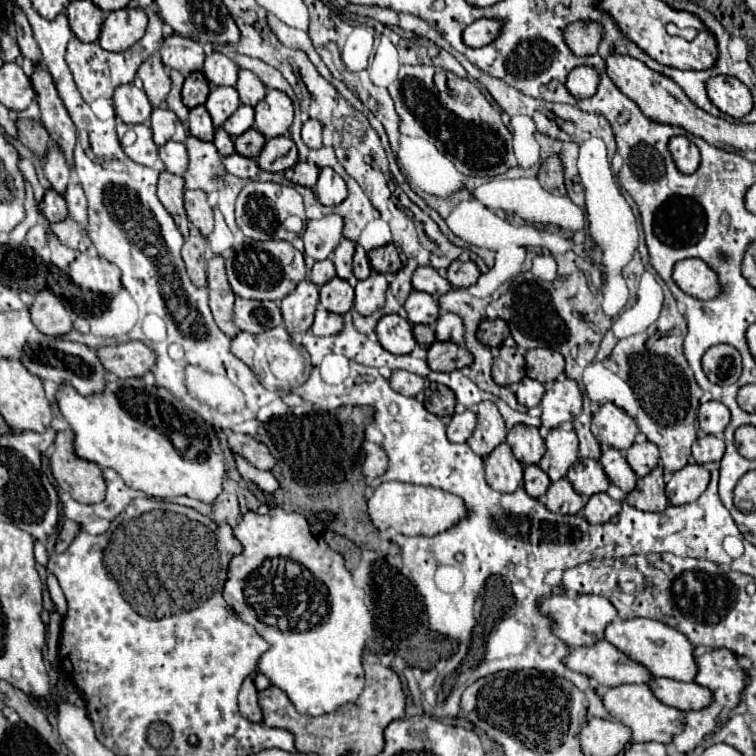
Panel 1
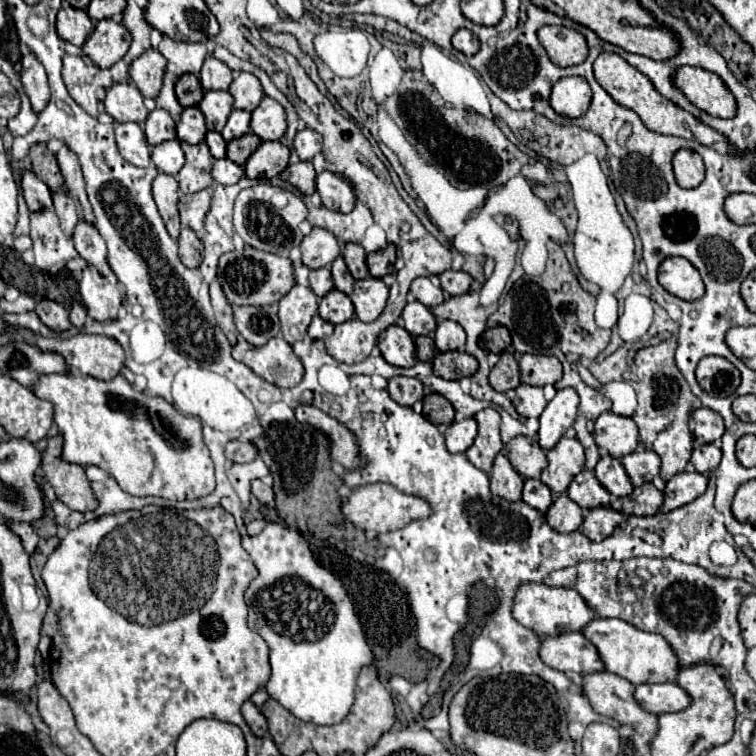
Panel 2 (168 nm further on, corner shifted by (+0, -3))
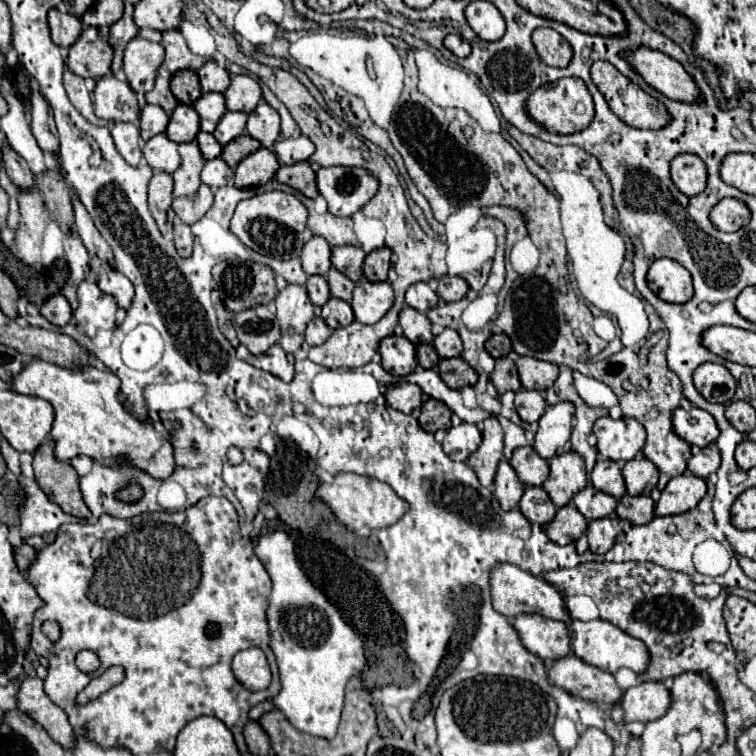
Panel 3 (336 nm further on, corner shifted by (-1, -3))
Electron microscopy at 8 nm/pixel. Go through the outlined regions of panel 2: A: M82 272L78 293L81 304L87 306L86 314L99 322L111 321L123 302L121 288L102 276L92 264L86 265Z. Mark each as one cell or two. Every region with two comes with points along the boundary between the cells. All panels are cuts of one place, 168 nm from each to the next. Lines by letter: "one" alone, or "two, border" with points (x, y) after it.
A: one

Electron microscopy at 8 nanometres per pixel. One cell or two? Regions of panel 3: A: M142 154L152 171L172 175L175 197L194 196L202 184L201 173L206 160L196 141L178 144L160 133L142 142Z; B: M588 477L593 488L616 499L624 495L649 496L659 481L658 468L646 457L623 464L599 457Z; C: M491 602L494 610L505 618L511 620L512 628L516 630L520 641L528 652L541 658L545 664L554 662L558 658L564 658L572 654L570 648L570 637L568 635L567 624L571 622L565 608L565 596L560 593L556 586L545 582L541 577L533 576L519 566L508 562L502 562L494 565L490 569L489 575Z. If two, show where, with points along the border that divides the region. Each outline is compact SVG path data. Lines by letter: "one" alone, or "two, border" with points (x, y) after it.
A: two, border (179, 144), (177, 151), (180, 163), (172, 174)
B: two, border (622, 464), (620, 469), (627, 494)
C: two, border (511, 620), (518, 613), (536, 612), (552, 619), (562, 620), (566, 624)

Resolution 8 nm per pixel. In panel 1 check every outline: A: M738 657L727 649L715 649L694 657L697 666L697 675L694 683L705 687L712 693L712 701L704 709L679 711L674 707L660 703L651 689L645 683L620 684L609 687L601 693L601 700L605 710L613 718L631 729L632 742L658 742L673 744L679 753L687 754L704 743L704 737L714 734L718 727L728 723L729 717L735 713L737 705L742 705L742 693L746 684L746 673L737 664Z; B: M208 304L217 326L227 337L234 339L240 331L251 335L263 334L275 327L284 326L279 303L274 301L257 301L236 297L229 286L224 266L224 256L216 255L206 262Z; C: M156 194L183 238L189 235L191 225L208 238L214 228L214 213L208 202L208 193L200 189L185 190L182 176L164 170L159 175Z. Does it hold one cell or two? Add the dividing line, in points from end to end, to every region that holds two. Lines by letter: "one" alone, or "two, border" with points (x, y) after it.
A: two, border (684, 711), (683, 728), (671, 737), (671, 743)
B: two, border (236, 297), (233, 301), (233, 319), (235, 325), (240, 330)
C: two, border (185, 190), (183, 192), (183, 208), (191, 224)

